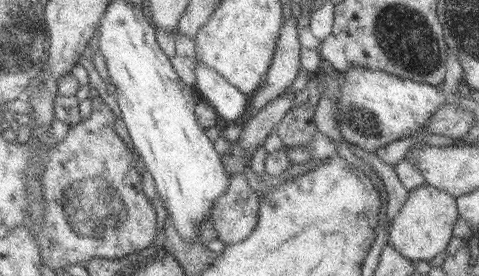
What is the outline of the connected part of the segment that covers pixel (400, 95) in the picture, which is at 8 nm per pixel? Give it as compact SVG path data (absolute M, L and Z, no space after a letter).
M354 66L345 72L345 84L341 84L341 97L337 101L339 132L350 144L367 151L388 145L395 140L419 136L441 104L446 103L441 86L402 79L398 76Z

